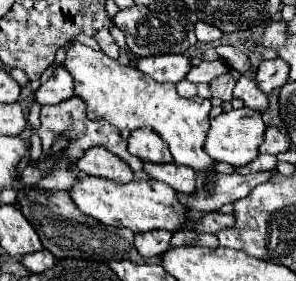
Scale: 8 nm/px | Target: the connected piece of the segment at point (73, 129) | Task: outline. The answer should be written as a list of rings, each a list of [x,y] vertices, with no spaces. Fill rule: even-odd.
[[[68,98],[66,102],[60,102],[60,104],[54,104],[54,106],[42,106],[42,112],[40,112],[40,128],[36,130],[36,134],[40,136],[42,140],[42,158],[38,160],[38,168],[42,172],[50,172],[56,164],[56,156],[50,156],[50,148],[54,144],[54,140],[58,136],[64,136],[68,138],[68,146],[62,150],[62,154],[66,156],[66,160],[74,166],[78,162],[78,158],[92,146],[102,146],[106,150],[110,150],[112,154],[116,154],[118,158],[122,158],[126,164],[130,164],[130,168],[134,172],[142,172],[142,160],[132,156],[128,150],[126,150],[126,140],[120,136],[120,132],[110,126],[108,122],[100,122],[100,120],[90,120],[86,116],[86,106],[82,102],[82,98]]]

